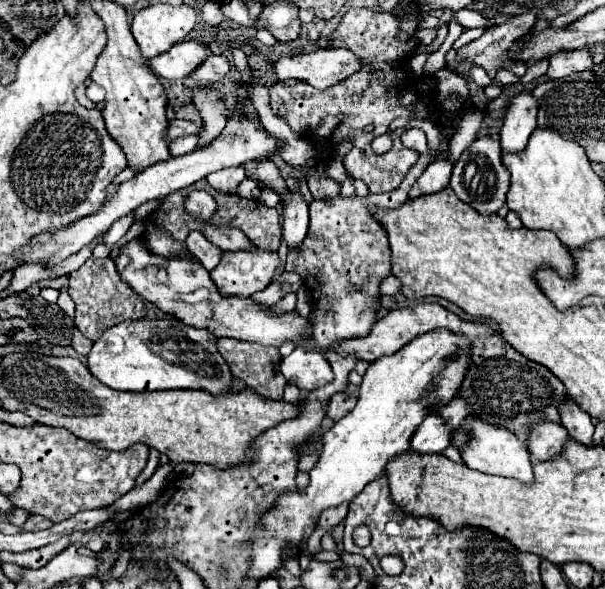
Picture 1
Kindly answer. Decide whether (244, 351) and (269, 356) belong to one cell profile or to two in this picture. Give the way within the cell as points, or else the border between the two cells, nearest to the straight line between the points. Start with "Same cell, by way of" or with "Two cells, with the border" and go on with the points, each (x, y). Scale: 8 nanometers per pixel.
Same cell, by way of (257, 354)

